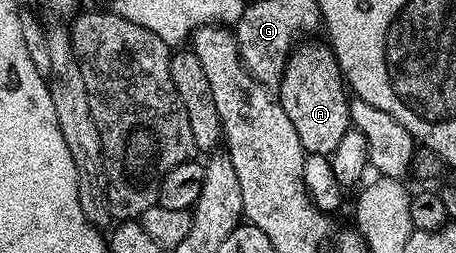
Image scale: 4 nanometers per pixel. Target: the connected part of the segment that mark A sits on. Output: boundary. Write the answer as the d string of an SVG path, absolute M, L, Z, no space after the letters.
M314 40L303 41L290 51L290 59L286 61L282 79L276 87L276 97L288 120L292 120L292 128L296 128L296 136L300 136L300 144L307 155L330 156L346 130L351 129L351 99L334 51L325 41L310 41Z

